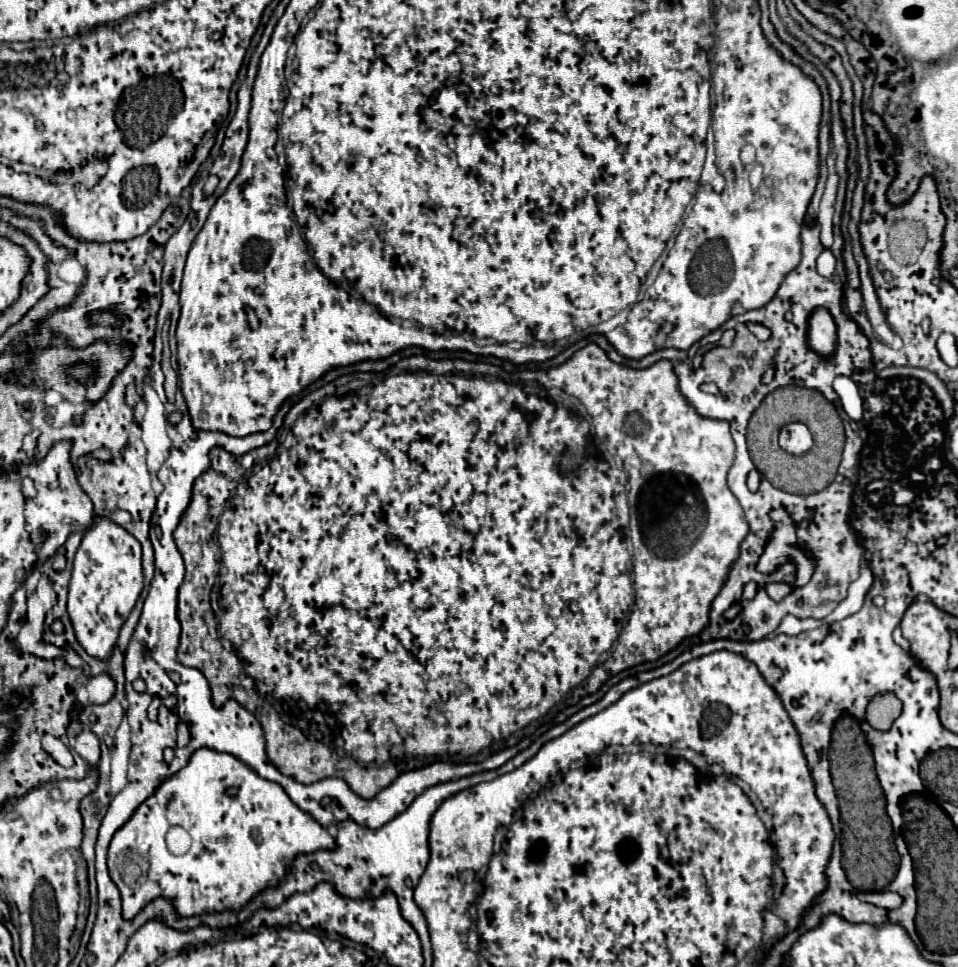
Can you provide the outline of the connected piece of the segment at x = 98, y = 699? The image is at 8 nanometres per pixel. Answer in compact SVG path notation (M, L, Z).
M107 675L91 677L87 687L89 687L89 693L91 693L89 703L95 703L95 705L107 703L113 697L113 691L115 691L115 683Z

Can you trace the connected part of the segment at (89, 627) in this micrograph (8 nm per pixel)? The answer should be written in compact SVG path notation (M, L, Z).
M101 519L93 529L85 531L83 535L83 541L73 559L71 583L68 586L67 612L79 645L89 655L99 659L107 659L111 655L119 629L129 617L135 601L139 599L141 589L143 571L139 541L125 529L117 529L117 525L113 525L111 521Z

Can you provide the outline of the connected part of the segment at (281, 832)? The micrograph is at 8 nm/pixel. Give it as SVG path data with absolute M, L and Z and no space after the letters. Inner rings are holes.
M201 747L191 755L189 765L157 785L153 795L135 809L133 817L121 829L117 829L109 845L107 867L113 883L121 891L123 909L129 913L129 919L133 919L133 915L137 915L139 909L155 897L169 899L179 917L193 917L203 913L241 911L257 893L261 893L261 889L265 889L265 885L279 885L281 877L289 873L289 865L293 865L293 857L297 857L297 853L315 853L335 847L335 837L323 825L313 821L307 811L299 809L281 785L265 781L249 765L229 753ZM171 827L183 827L191 835L193 843L185 855L173 855L165 847L165 835ZM125 849L141 853L149 861L141 889L131 889L121 877L117 855Z

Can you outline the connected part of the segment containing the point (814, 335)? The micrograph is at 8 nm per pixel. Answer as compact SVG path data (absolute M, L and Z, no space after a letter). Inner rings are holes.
M825 307L814 309L809 315L807 345L823 359L831 359L837 349L837 325Z

